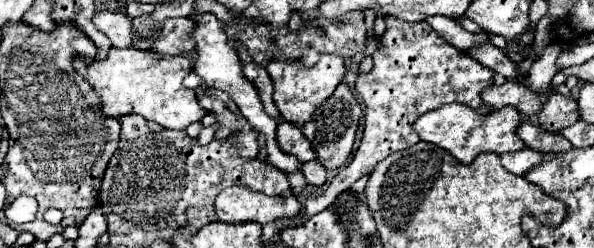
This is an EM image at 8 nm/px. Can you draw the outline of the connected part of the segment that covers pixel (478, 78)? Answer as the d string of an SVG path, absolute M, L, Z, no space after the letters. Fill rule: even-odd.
M388 17L386 33L382 35L380 43L382 47L378 47L372 55L374 69L366 75L358 75L354 87L366 105L362 143L352 163L340 169L336 179L326 183L324 189L304 201L304 211L300 213L300 217L304 219L310 219L312 215L336 205L336 199L344 191L352 189L352 185L360 177L370 175L378 161L418 143L420 137L412 137L412 125L424 113L454 101L460 101L482 115L492 111L488 105L484 105L480 93L494 83L494 71L472 59L468 53L448 45L448 41L444 41L432 27L424 23L406 23Z

